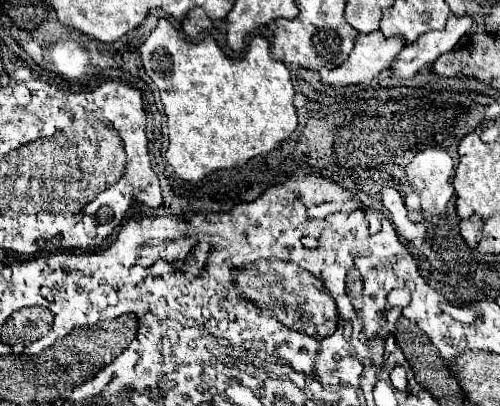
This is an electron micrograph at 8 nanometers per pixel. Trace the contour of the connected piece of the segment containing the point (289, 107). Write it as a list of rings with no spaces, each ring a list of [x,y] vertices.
[[[159,19],[157,27],[151,31],[149,39],[141,45],[139,51],[143,59],[143,69],[161,91],[169,129],[167,161],[181,179],[197,183],[201,177],[217,169],[243,165],[255,155],[273,151],[295,131],[297,115],[293,105],[295,89],[291,83],[291,75],[285,63],[271,59],[269,41],[263,35],[255,35],[251,39],[249,51],[241,59],[233,59],[225,55],[225,51],[211,35],[193,43],[187,41],[167,19]]]

